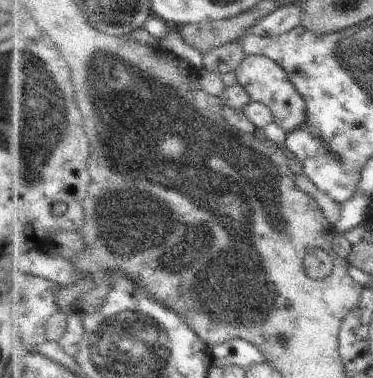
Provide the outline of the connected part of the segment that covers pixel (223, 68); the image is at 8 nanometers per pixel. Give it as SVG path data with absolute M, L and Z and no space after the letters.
M238 39L227 42L225 45L214 47L205 54L204 69L218 75L228 74L238 70L248 56L245 46Z

